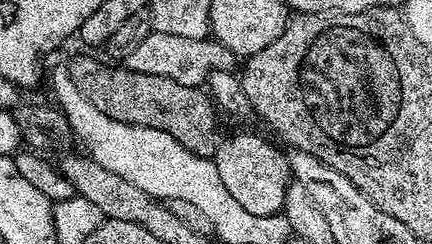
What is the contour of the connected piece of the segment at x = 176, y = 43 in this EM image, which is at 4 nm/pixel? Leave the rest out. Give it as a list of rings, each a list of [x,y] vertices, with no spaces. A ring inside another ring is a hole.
[[[149,32],[146,40],[126,56],[123,65],[134,72],[147,72],[150,76],[166,76],[170,80],[178,80],[178,84],[187,86],[205,85],[206,79],[216,70],[233,69],[238,62],[237,55],[231,54],[221,42],[206,38],[187,38],[186,36],[170,36],[170,32]]]

